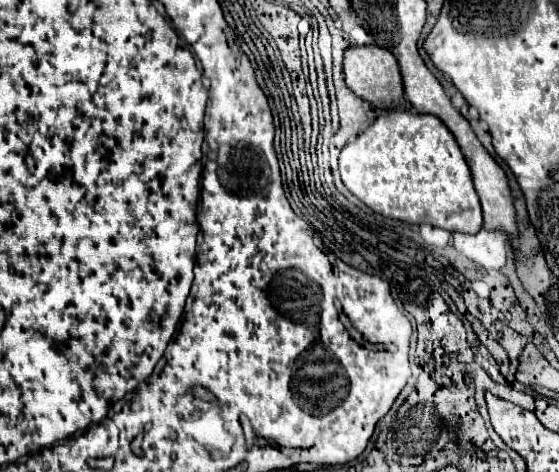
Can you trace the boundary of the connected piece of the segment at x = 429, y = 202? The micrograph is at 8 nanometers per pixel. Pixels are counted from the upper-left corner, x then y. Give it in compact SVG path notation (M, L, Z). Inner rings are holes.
M396 111L378 117L354 143L340 153L340 175L352 195L374 213L404 223L430 223L450 233L478 233L482 227L480 199L460 147L434 115Z

